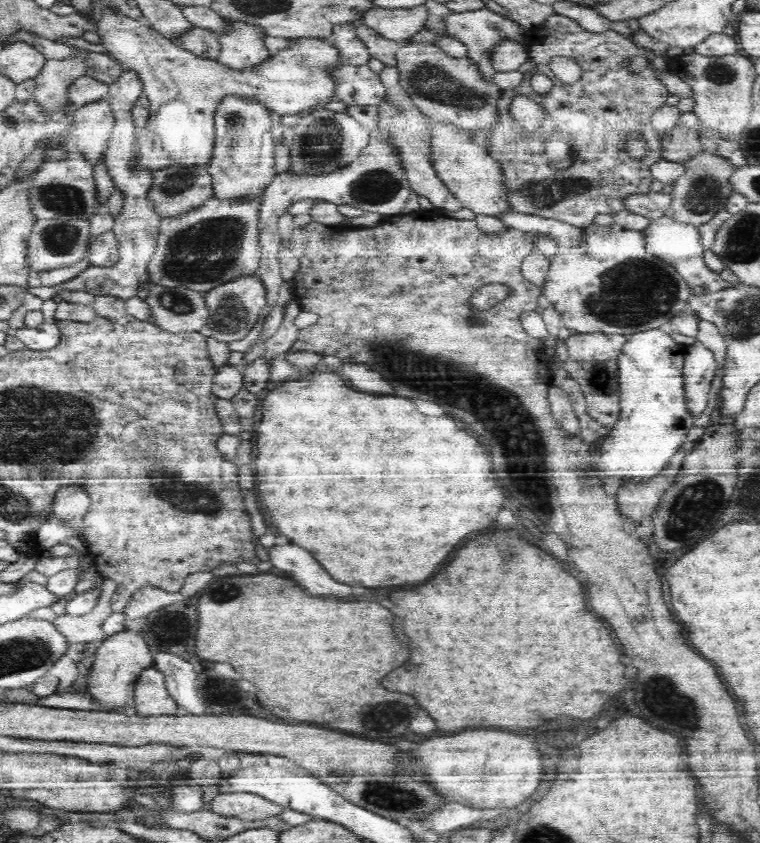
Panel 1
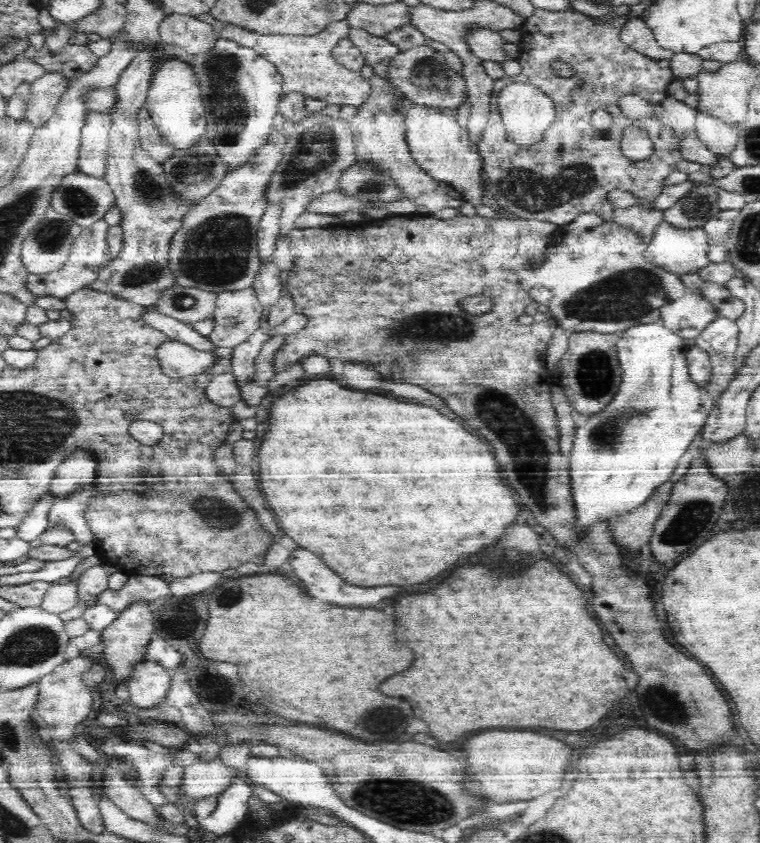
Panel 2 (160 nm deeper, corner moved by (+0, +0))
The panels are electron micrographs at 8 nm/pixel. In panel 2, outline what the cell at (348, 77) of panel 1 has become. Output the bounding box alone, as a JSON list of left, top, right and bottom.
[194,12,373,107]

